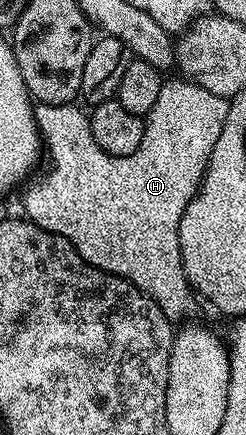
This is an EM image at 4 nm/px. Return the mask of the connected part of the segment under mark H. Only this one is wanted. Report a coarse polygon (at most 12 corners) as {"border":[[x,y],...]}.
{"border":[[164,81],[120,158],[36,105],[28,222],[198,319],[179,229],[228,99]]}

